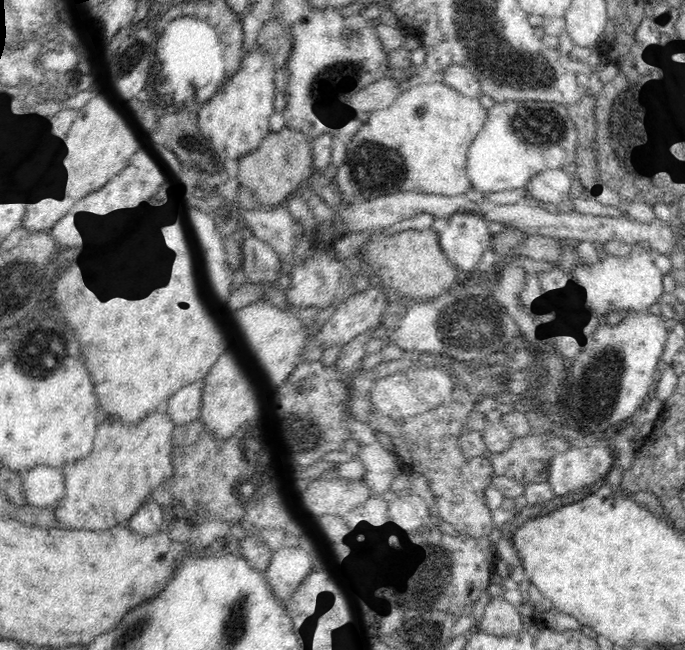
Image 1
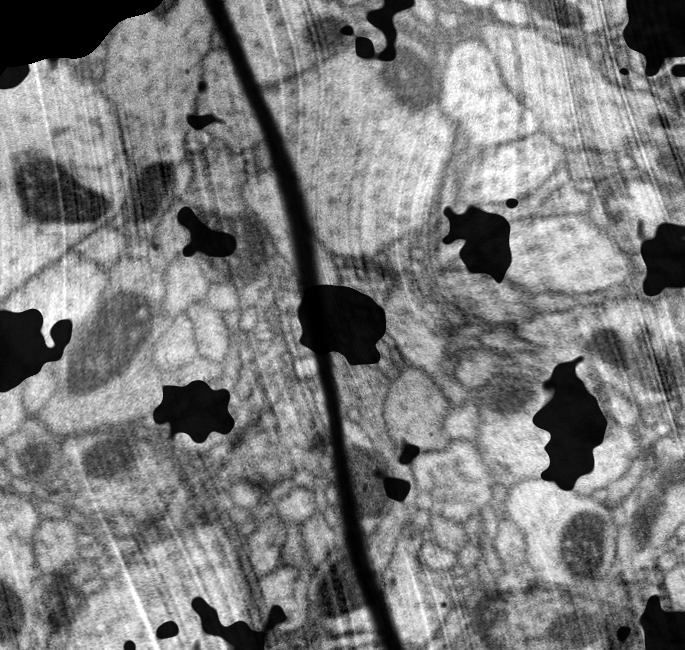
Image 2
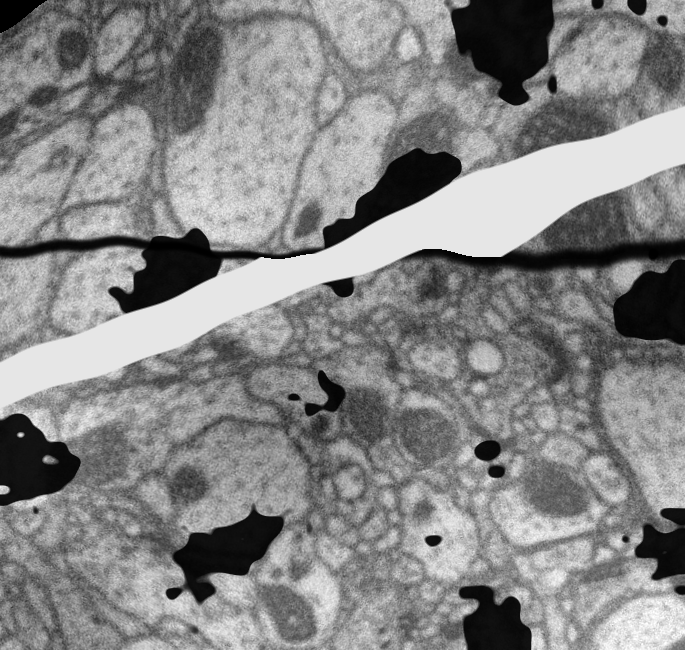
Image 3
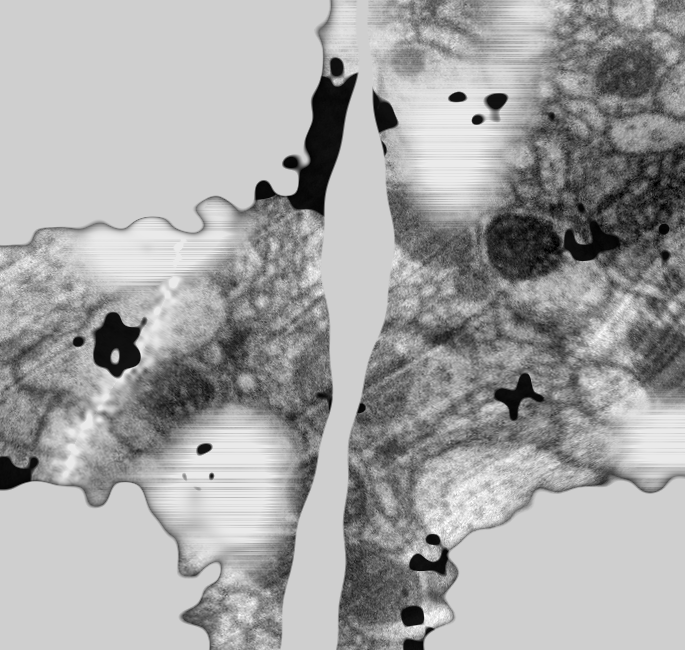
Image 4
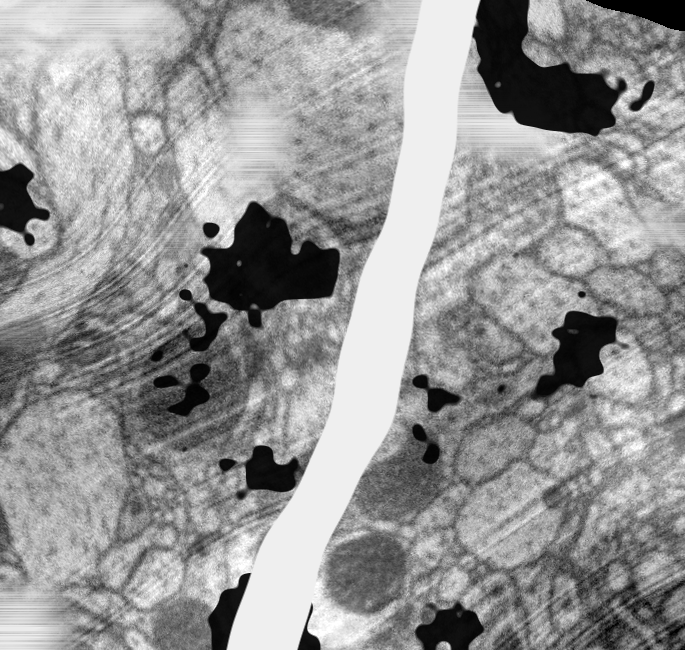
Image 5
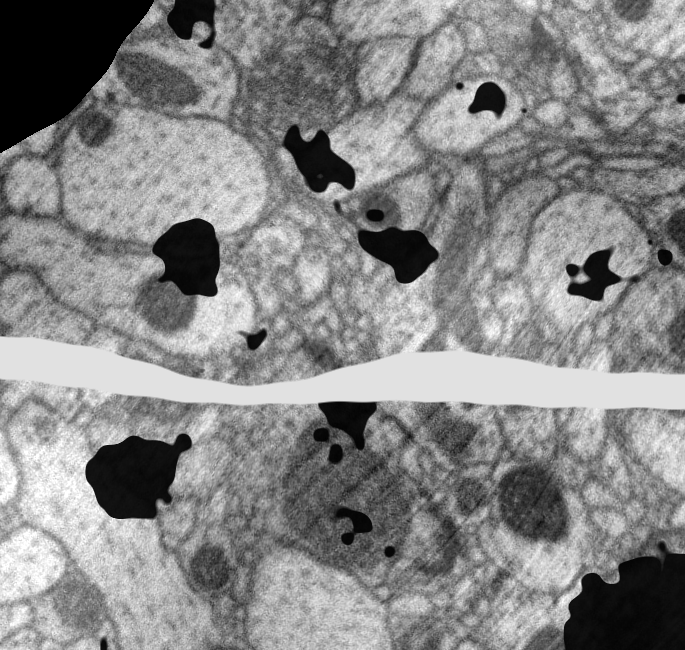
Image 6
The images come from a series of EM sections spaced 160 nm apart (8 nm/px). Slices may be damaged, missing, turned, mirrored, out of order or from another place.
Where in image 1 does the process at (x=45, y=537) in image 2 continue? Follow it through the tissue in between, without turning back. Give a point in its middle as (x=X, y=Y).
(x=499, y=617)

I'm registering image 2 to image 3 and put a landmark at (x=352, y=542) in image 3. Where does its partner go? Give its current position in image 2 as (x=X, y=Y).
(x=484, y=538)

